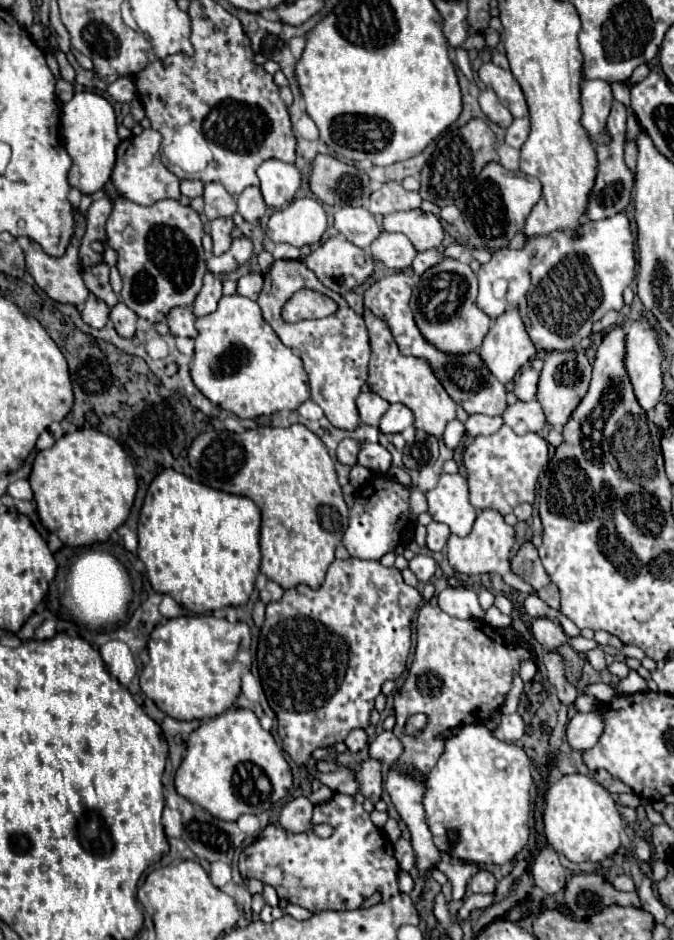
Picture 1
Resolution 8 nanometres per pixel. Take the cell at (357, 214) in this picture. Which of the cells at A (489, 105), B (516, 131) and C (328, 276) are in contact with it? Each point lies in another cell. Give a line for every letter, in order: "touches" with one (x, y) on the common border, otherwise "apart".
A: apart
B: apart
C: touches (351, 241)

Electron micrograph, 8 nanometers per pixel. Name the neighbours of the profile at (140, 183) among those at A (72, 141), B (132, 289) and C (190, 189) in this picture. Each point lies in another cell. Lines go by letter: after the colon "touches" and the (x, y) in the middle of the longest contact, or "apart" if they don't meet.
A: touches (114, 160)
B: touches (142, 204)
C: touches (179, 187)

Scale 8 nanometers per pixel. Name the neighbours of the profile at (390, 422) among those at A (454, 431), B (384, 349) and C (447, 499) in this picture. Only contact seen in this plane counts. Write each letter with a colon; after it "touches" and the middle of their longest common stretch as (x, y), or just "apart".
A: apart
B: touches (407, 408)
C: apart

